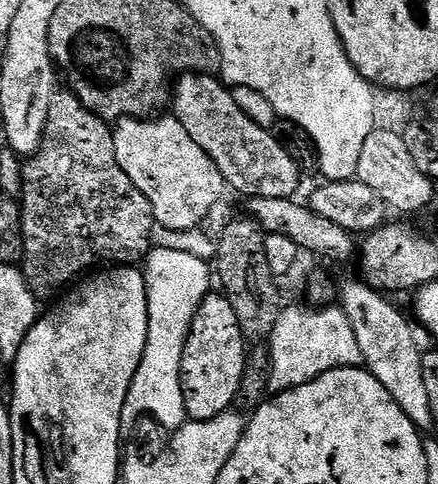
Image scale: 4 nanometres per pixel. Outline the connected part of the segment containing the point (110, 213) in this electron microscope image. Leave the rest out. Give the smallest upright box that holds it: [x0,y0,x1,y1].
[20,121,155,295]

